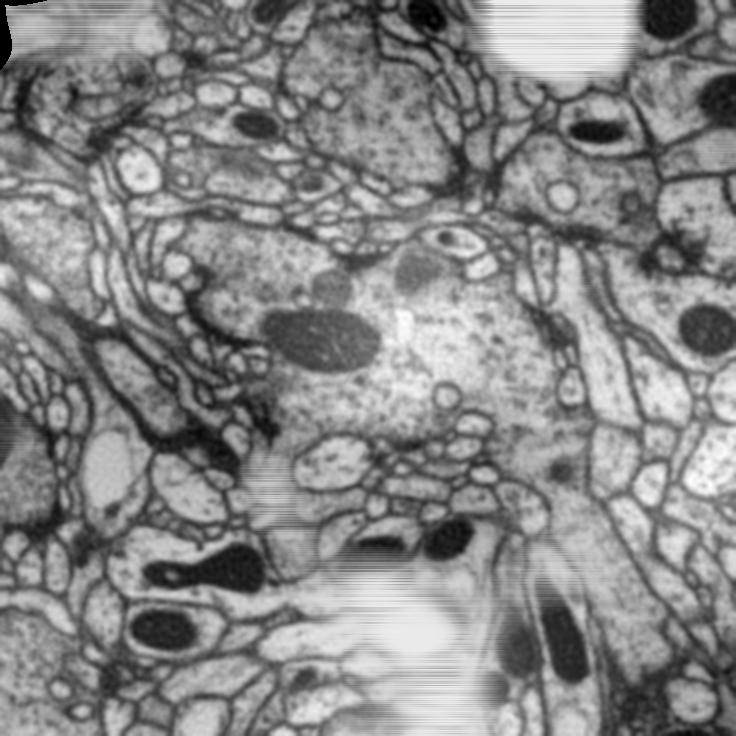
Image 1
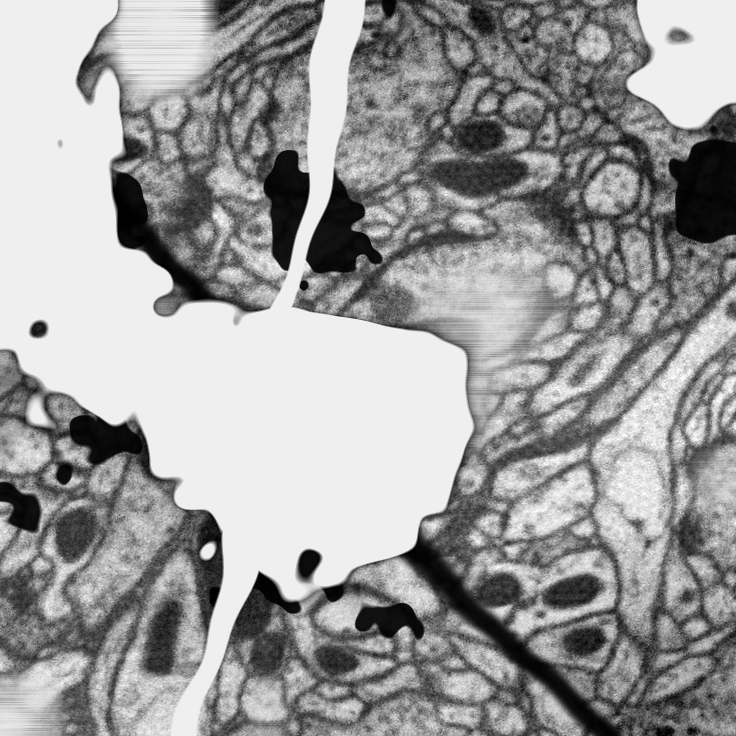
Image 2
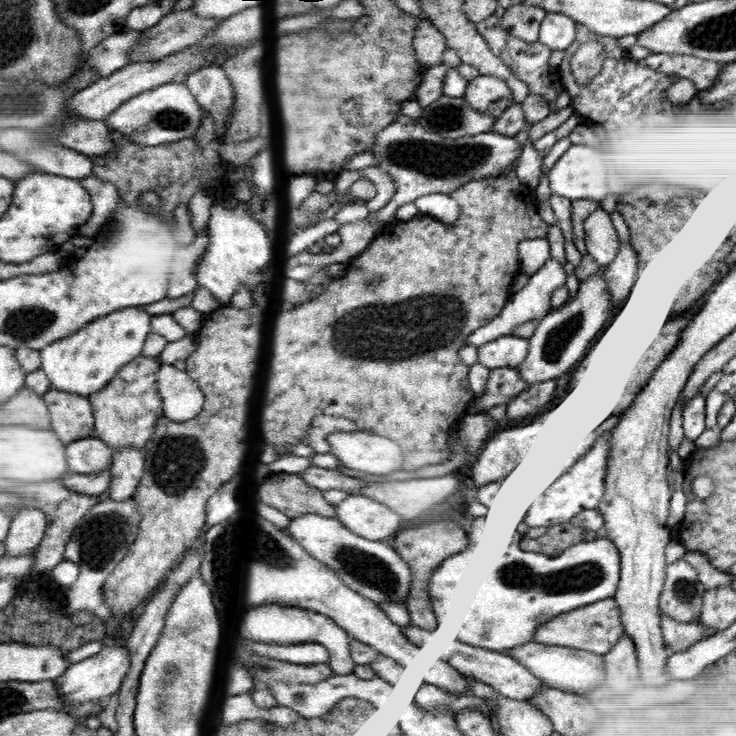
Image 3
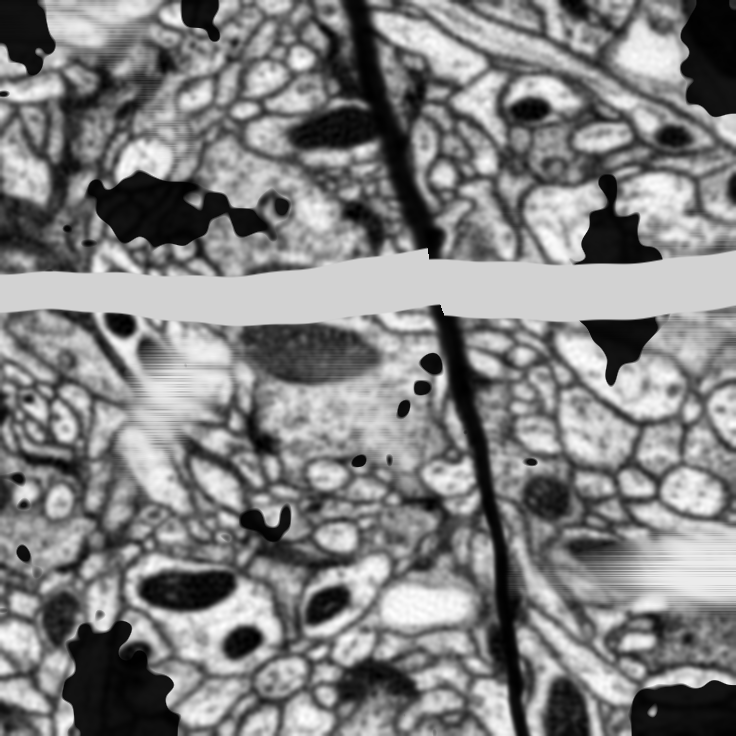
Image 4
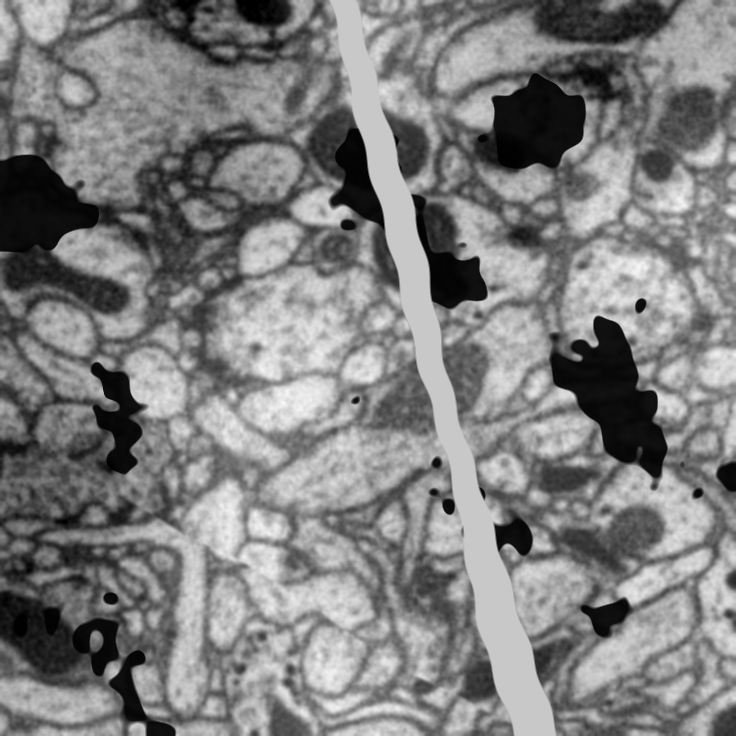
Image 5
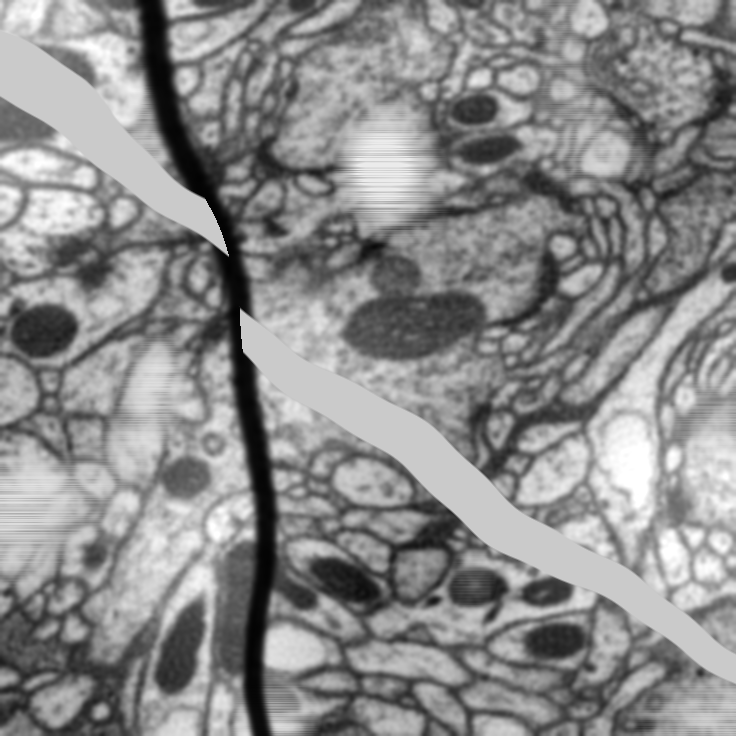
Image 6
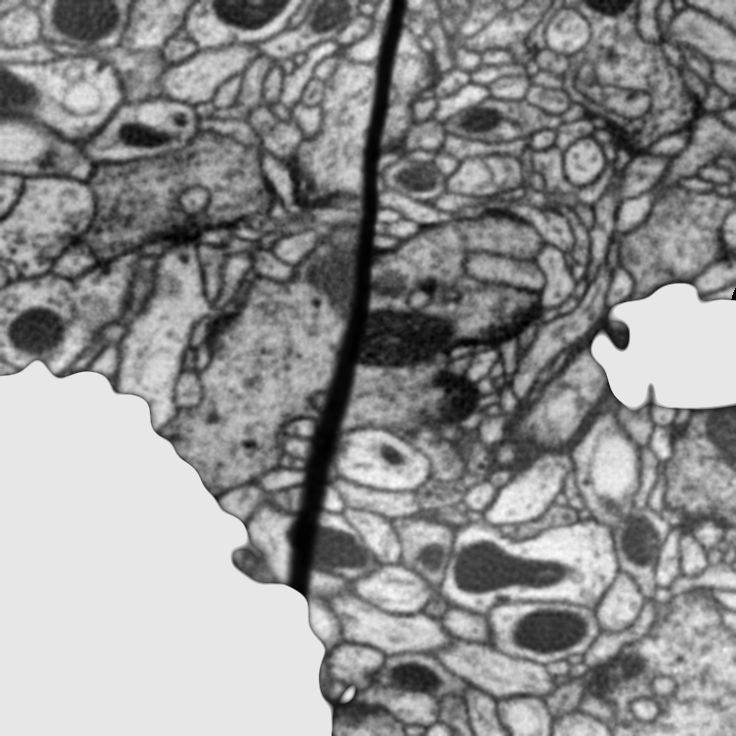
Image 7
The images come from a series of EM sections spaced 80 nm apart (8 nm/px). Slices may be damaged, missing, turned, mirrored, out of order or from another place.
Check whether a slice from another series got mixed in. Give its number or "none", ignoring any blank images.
5

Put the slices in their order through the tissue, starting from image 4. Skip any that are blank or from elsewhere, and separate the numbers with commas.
4, 3, 2, 6, 1, 7

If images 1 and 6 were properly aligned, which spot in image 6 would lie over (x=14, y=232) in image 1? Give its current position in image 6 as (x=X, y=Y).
(x=735, y=209)

